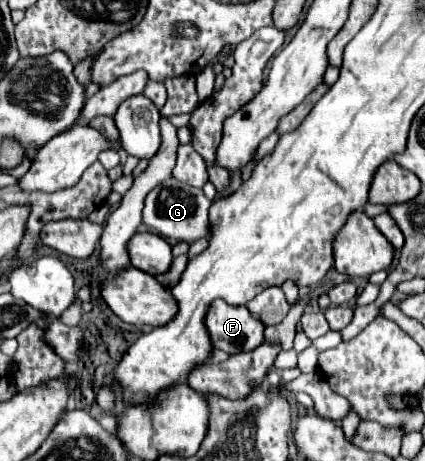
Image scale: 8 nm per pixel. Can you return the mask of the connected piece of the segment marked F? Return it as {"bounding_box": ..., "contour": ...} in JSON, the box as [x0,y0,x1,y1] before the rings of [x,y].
{"bounding_box":[205,300,263,354],"contour":[[[223,300],[211,302],[205,318],[215,348],[227,354],[253,350],[263,342],[263,322],[255,318],[247,306],[231,306]]]}

